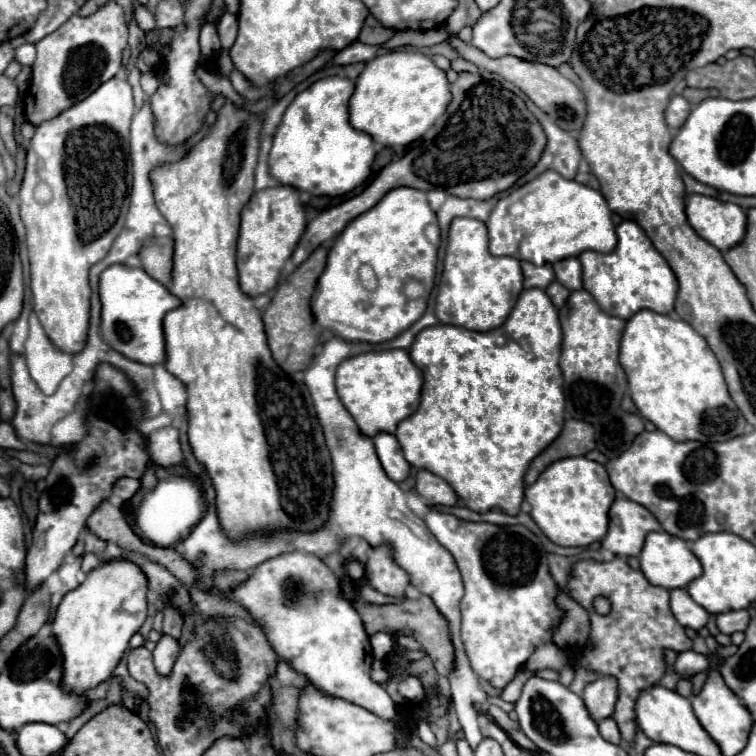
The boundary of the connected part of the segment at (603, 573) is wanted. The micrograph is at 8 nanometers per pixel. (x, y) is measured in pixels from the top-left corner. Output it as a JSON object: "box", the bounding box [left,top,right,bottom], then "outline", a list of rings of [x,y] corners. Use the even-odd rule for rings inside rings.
{"box":[570,557,692,745],"outline":[[[616,557],[614,561],[608,563],[596,563],[596,561],[580,561],[574,565],[574,577],[570,581],[570,597],[574,601],[578,601],[588,613],[590,613],[590,621],[592,621],[592,631],[590,631],[590,645],[592,651],[584,651],[580,647],[576,647],[578,651],[578,667],[588,667],[592,671],[596,671],[598,675],[614,675],[618,679],[618,703],[616,703],[616,711],[614,711],[614,721],[620,727],[622,733],[622,741],[626,745],[634,745],[634,735],[636,735],[636,699],[640,697],[642,691],[650,689],[652,685],[656,685],[666,669],[664,663],[664,651],[666,649],[674,649],[674,651],[686,651],[692,647],[692,641],[686,637],[684,627],[680,627],[680,623],[676,623],[670,607],[668,607],[668,599],[670,593],[664,587],[656,587],[650,585],[648,579],[644,577],[642,571],[632,569],[622,557]],[[596,597],[606,597],[612,605],[608,615],[600,615],[594,611],[594,599]]]}

